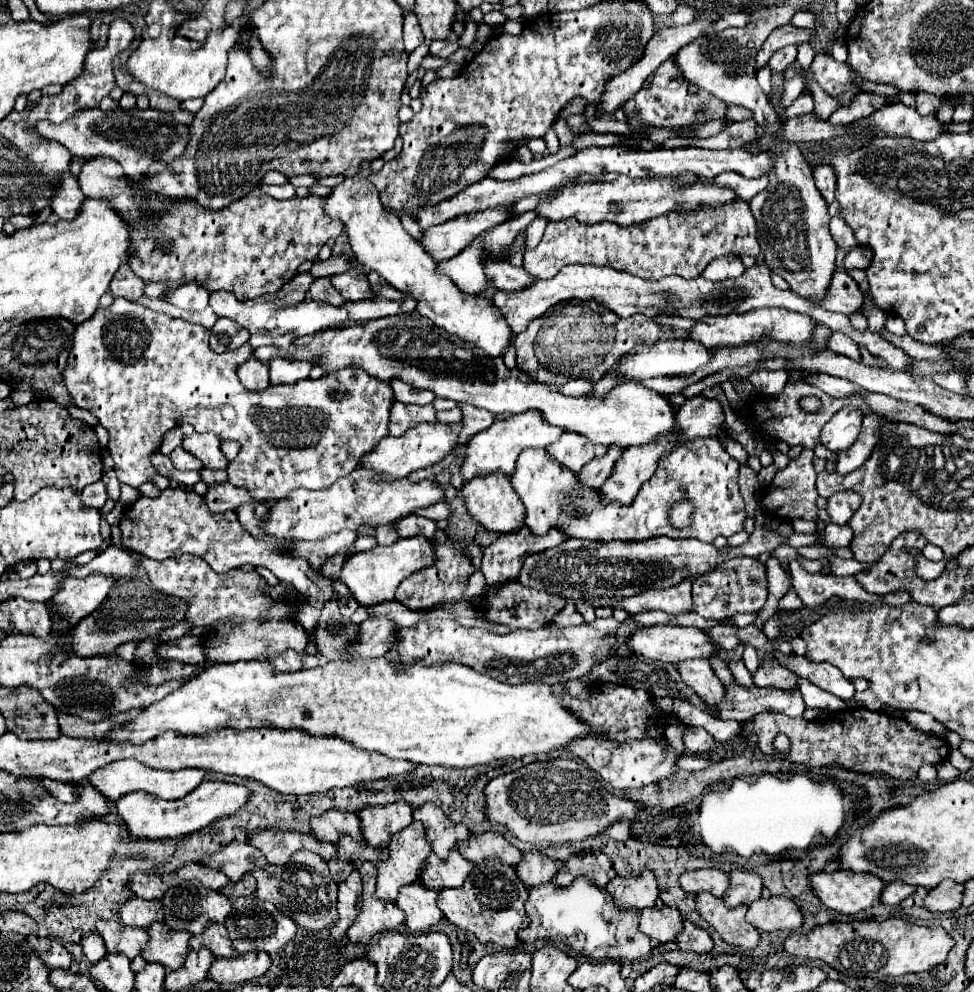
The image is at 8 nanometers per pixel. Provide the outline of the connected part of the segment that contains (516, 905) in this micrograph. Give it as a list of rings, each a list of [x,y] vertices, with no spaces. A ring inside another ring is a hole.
[[[478,863],[462,887],[442,889],[438,893],[438,909],[450,923],[474,933],[480,943],[492,943],[500,949],[514,949],[518,945],[518,931],[526,929],[530,923],[524,911],[526,899],[528,889],[518,879],[514,867],[506,867],[502,863]]]

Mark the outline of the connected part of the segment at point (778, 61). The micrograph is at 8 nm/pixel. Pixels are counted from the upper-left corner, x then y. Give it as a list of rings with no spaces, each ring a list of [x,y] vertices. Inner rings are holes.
[[[786,45],[786,47],[778,49],[778,51],[770,57],[770,63],[768,63],[768,65],[770,65],[772,71],[782,73],[794,59],[796,59],[796,45]]]

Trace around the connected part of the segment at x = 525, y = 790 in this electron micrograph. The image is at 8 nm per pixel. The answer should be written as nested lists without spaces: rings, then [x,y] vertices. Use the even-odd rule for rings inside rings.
[[[576,759],[536,761],[518,771],[494,777],[486,789],[486,819],[508,827],[524,843],[568,843],[582,841],[604,831],[618,819],[632,819],[638,803],[606,791],[598,773]]]

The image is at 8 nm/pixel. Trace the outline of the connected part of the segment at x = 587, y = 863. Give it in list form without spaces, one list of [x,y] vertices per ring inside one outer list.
[[[584,853],[578,857],[570,857],[558,871],[556,875],[556,885],[560,887],[568,887],[576,877],[586,877],[588,881],[592,881],[598,887],[606,887],[606,883],[610,881],[610,869],[612,869],[612,861],[608,855],[602,853]]]

